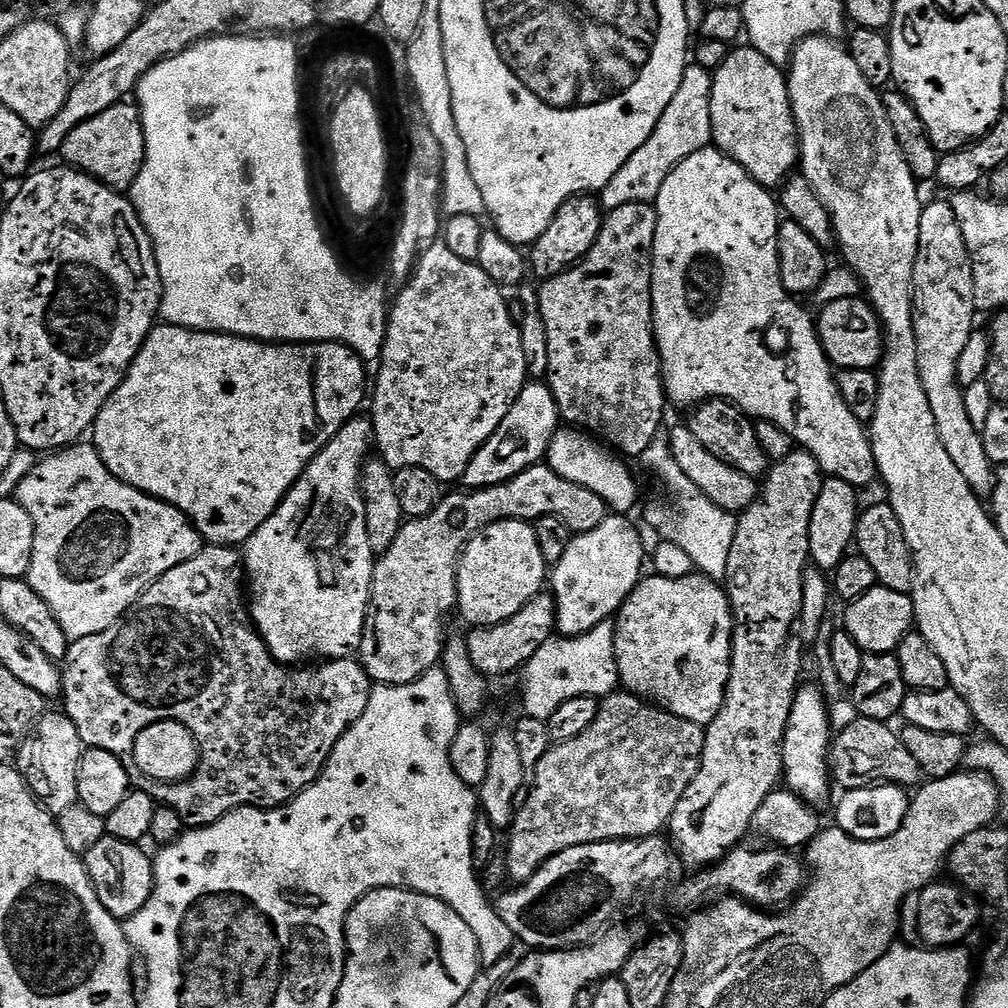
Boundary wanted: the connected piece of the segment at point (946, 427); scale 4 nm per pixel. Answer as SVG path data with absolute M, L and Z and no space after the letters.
M947 199L936 200L933 204L925 203L920 210L920 245L918 246L918 254L914 262L914 278L912 279L912 287L914 289L914 299L912 302L912 317L914 318L914 334L918 342L918 374L922 378L922 390L926 390L926 398L930 398L930 410L934 410L934 422L938 426L938 438L942 438L942 446L946 446L946 454L950 454L950 458L954 458L954 466L958 466L958 471L962 473L962 478L966 478L966 482L974 490L974 494L979 496L981 501L991 501L992 492L996 489L997 465L990 462L990 458L986 458L986 446L982 446L982 438L980 437L980 429L974 426L974 422L970 422L970 414L966 412L966 402L964 401L964 388L960 379L956 377L958 374L958 358L962 355L962 349L966 347L966 342L970 342L970 334L974 331L972 324L978 319L976 311L976 303L974 302L974 274L972 273L972 263L970 262L970 254L966 250L966 238L962 238L962 226L958 222L958 218L954 214L951 203Z

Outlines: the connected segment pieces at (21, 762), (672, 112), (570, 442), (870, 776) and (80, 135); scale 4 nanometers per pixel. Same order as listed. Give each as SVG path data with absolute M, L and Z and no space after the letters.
M49 711L36 724L31 736L24 741L18 753L18 767L24 781L32 789L44 809L57 817L62 810L70 810L80 799L78 794L78 766L85 746L74 722L63 711Z
M695 62L689 63L682 74L682 86L678 86L678 94L670 98L670 106L658 118L658 126L654 126L654 134L630 154L630 158L610 178L610 182L602 190L602 204L611 210L627 204L652 204L658 190L662 190L662 182L670 178L670 174L690 154L709 147L713 143L712 119L710 118L710 98L712 97L713 73Z
M564 426L556 431L546 457L548 467L553 468L562 478L578 482L578 486L586 486L586 490L594 490L594 494L605 500L609 509L616 514L631 513L631 508L640 500L640 488L631 470L623 462L619 455L609 451L599 439L575 426Z
M863 718L853 719L853 724L848 724L844 729L835 733L830 745L830 775L841 789L870 788L874 784L899 784L905 790L912 790L921 783L922 773L918 762L902 746L897 729L892 729L883 720L866 720Z
M121 102L82 122L82 126L78 126L78 130L73 130L70 138L66 138L59 155L64 156L65 165L78 168L95 180L101 180L106 187L128 190L140 176L147 145L139 107L132 102Z

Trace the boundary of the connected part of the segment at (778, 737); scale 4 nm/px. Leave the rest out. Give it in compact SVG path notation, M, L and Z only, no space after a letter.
M794 450L786 458L775 461L768 469L768 475L763 477L760 484L760 492L756 500L744 512L739 513L736 522L736 533L734 534L734 546L730 546L730 566L726 577L726 591L728 601L732 603L734 613L734 627L732 630L732 665L730 666L730 682L726 686L726 698L722 710L718 710L718 718L714 722L706 725L704 733L704 753L698 774L694 774L694 782L686 786L686 794L674 806L674 814L668 821L666 828L670 835L671 843L675 851L688 864L693 864L696 870L703 869L705 866L715 866L745 839L744 836L754 828L754 814L758 814L758 806L766 802L766 798L775 792L781 783L784 774L784 735L786 726L790 722L792 707L796 701L796 693L801 687L800 671L804 668L804 623L802 614L804 613L804 572L810 566L810 514L814 514L814 504L818 502L818 494L822 490L826 477L820 470L820 463L816 461L810 453L803 450Z

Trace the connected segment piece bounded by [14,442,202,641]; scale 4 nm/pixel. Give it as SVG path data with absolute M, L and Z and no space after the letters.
M76 442L67 448L45 455L36 463L30 474L22 479L20 487L14 495L15 499L19 500L21 506L30 514L30 518L34 518L34 558L30 562L30 570L26 577L27 582L48 603L50 610L58 618L62 630L68 635L69 641L90 638L90 634L102 634L102 630L110 630L110 626L114 626L119 620L124 619L124 613L140 599L140 595L155 580L165 576L174 566L194 558L202 547L200 531L183 512L178 511L175 506L164 500L157 500L155 496L148 496L144 492L139 492L134 486L130 486L119 480L114 474L110 474L110 470L102 462L102 458L96 452L95 447L91 443L80 443L84 442Z

